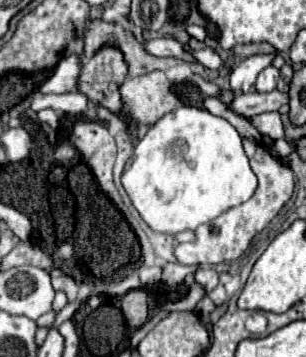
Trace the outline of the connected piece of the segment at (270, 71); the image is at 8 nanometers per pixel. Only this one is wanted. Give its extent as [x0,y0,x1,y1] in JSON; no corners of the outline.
[255,66,279,92]

